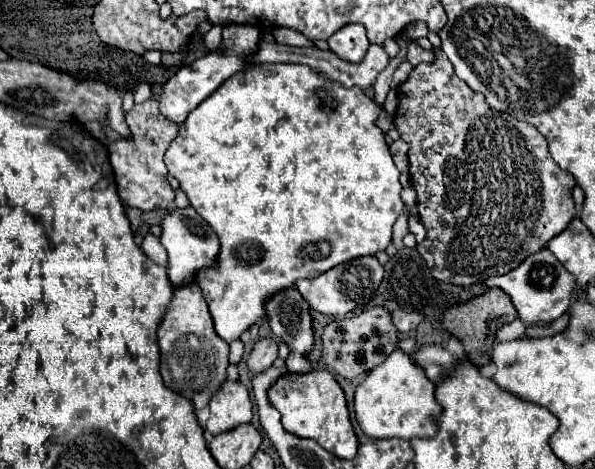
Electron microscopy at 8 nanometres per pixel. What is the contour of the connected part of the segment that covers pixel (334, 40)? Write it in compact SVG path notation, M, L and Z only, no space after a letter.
M347 24L339 32L335 32L327 40L327 44L329 44L331 52L335 52L335 56L339 56L341 60L345 60L349 64L361 62L369 48L369 40L367 40L365 28L361 24Z

